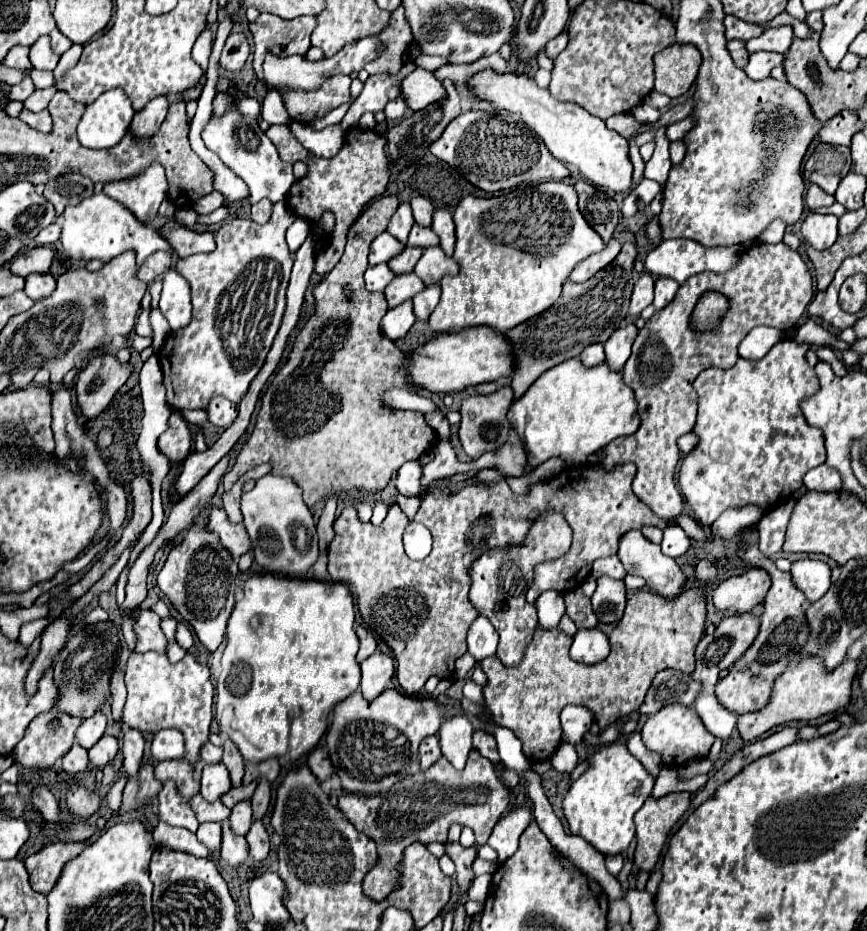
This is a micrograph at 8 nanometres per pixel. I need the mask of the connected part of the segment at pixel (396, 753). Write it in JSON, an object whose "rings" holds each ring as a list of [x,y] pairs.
{"rings":[[[396,688],[384,690],[372,702],[364,700],[360,692],[338,702],[326,734],[326,746],[344,790],[360,794],[388,792],[396,782],[410,776],[418,766],[420,742],[440,730],[444,712],[444,704],[436,698],[410,698]]]}

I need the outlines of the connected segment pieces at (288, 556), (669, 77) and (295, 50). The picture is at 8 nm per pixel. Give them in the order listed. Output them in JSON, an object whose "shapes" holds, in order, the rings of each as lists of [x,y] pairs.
{"shapes":[[[[266,474],[256,486],[242,496],[244,526],[252,540],[254,562],[270,574],[286,578],[302,578],[318,560],[318,534],[312,512],[302,500],[300,486],[290,478]]],[[[672,44],[654,56],[654,90],[678,98],[690,90],[702,64],[700,50],[692,44]]],[[[260,14],[256,22],[250,22],[250,32],[254,34],[254,70],[260,80],[262,78],[262,60],[266,50],[274,54],[304,54],[310,48],[310,32],[314,30],[316,18],[314,16],[300,16],[296,20],[280,20],[280,16]]]]}

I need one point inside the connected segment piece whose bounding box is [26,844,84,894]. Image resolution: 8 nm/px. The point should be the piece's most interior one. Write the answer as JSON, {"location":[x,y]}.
{"location":[44,867]}

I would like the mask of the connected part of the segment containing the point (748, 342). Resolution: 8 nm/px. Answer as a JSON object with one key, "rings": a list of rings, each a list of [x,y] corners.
{"rings":[[[758,326],[740,342],[740,356],[742,358],[762,358],[778,340],[782,340],[780,330]]]}

